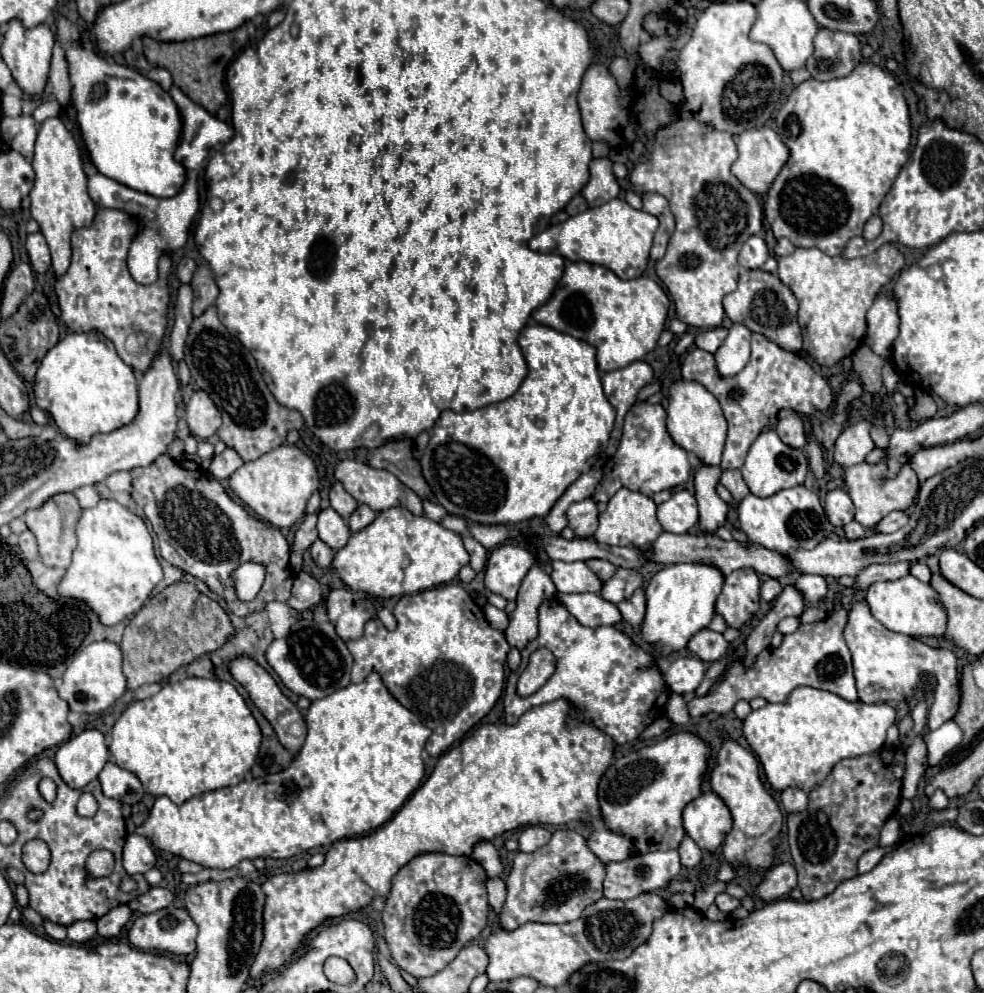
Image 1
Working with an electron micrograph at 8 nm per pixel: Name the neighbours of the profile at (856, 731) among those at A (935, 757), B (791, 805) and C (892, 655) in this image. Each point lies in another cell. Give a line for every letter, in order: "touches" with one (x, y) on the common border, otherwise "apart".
A: apart
B: touches (795, 786)
C: touches (873, 703)

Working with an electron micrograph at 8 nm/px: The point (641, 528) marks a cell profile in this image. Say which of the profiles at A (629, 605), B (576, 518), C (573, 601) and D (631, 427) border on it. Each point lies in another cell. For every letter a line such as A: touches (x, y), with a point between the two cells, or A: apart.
A: apart
B: touches (597, 525)
C: apart
D: touches (631, 490)

